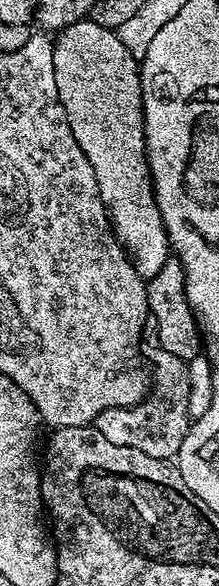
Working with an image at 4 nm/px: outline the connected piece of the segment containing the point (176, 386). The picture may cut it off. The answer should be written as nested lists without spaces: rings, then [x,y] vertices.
[[[152,345],[152,348],[147,348],[146,355],[153,359],[156,362],[156,371],[154,367],[154,375],[156,375],[160,379],[165,379],[168,382],[168,395],[163,395],[162,392],[153,390],[151,394],[149,394],[143,401],[140,403],[135,403],[133,407],[111,407],[110,409],[106,409],[103,413],[100,414],[98,418],[96,418],[96,422],[94,424],[96,430],[100,431],[106,437],[106,441],[110,441],[114,445],[126,445],[130,449],[138,449],[142,453],[146,453],[146,457],[158,457],[159,459],[167,459],[169,461],[175,460],[176,455],[182,449],[182,441],[186,437],[186,433],[188,432],[190,426],[190,416],[188,413],[188,365],[185,360],[179,359],[178,357],[174,357],[174,353],[166,353],[166,349],[162,349],[159,346]]]

